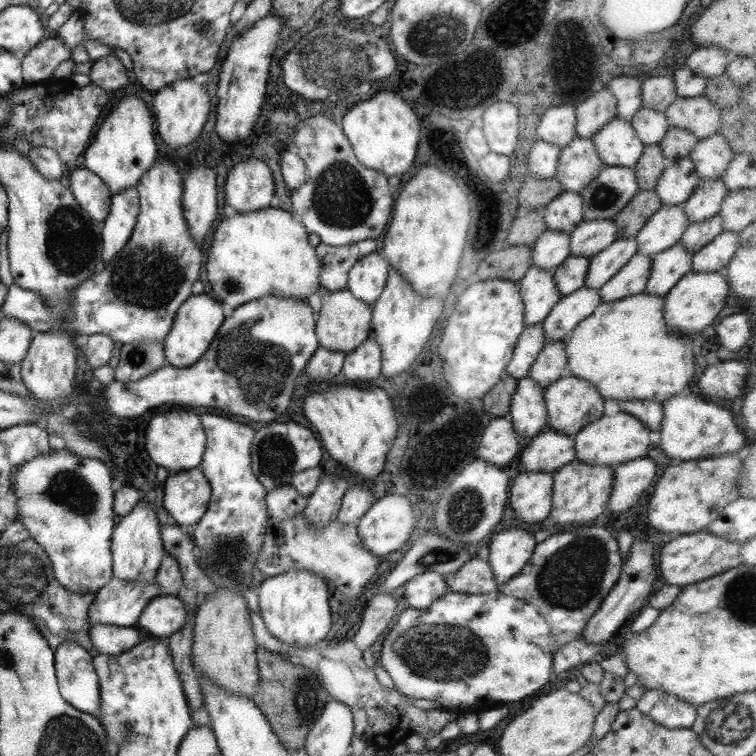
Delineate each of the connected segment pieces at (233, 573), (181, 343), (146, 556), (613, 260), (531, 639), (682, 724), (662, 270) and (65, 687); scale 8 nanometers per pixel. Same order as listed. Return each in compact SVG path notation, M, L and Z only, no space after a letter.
M201 413L199 420L205 431L206 443L198 468L209 483L211 499L203 516L191 530L193 546L199 550L195 563L201 570L209 568L220 576L248 581L249 572L255 567L255 557L263 543L265 523L269 520L264 502L265 487L251 471L249 448L254 429L211 413Z
M204 292L189 295L176 310L169 333L162 340L165 364L177 368L193 365L205 353L223 321L220 303Z
M137 502L133 509L123 515L116 525L110 540L111 570L115 578L127 581L153 581L163 559L164 548L159 536L159 522L149 504Z
M634 238L616 239L607 248L597 252L588 260L585 288L598 290L610 280L637 252Z
M448 590L443 596L431 602L431 606L425 608L425 610L411 610L411 608L403 610L401 616L397 618L397 622L393 624L391 631L387 633L384 642L381 644L378 662L381 664L381 668L391 677L394 689L399 694L402 694L403 697L437 702L440 708L452 711L457 716L463 716L468 713L479 714L487 709L503 706L507 702L517 702L523 696L533 694L537 688L541 688L553 676L552 650L550 649L547 621L531 603L526 603L510 595L504 595L496 592L496 590L490 594L461 594Z
M645 692L634 708L668 729L691 728L696 718L695 707L660 692Z
M679 244L652 255L644 292L664 297L669 289L690 272L691 257L693 252L683 250Z
M65 641L54 650L54 674L60 696L71 707L92 715L100 706L98 676L94 672L92 657L73 641Z

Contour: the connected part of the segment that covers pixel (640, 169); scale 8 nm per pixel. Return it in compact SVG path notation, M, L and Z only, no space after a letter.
M647 144L639 160L632 166L635 170L638 191L651 191L657 184L659 175L664 171L668 161L661 154L658 145Z

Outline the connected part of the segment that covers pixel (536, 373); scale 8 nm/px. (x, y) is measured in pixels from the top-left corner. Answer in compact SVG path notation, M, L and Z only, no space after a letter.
M564 342L545 343L540 355L529 367L528 377L541 388L547 388L551 382L559 380L567 373L566 368L567 357L564 354Z

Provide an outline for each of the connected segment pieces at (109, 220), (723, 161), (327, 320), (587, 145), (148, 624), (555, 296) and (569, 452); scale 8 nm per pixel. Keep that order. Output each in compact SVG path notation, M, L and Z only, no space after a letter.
M135 187L124 188L111 196L107 217L101 222L101 260L104 266L127 243L137 215L138 193Z
M720 134L698 140L688 157L693 162L694 172L701 179L719 179L735 152Z
M345 289L328 292L322 299L322 305L319 311L319 317L315 321L315 337L319 348L325 348L330 352L349 353L354 351L367 340L369 322L372 316L372 307L363 303Z
M576 136L567 146L560 148L553 177L563 186L564 191L580 193L603 166L592 140Z
M157 595L145 604L136 627L143 635L167 637L179 631L187 619L183 602L174 596Z
M531 266L519 284L519 294L524 304L524 324L531 326L541 322L561 298L553 283L553 270L542 270Z
M545 427L533 436L519 456L521 472L549 472L575 458L572 436Z

